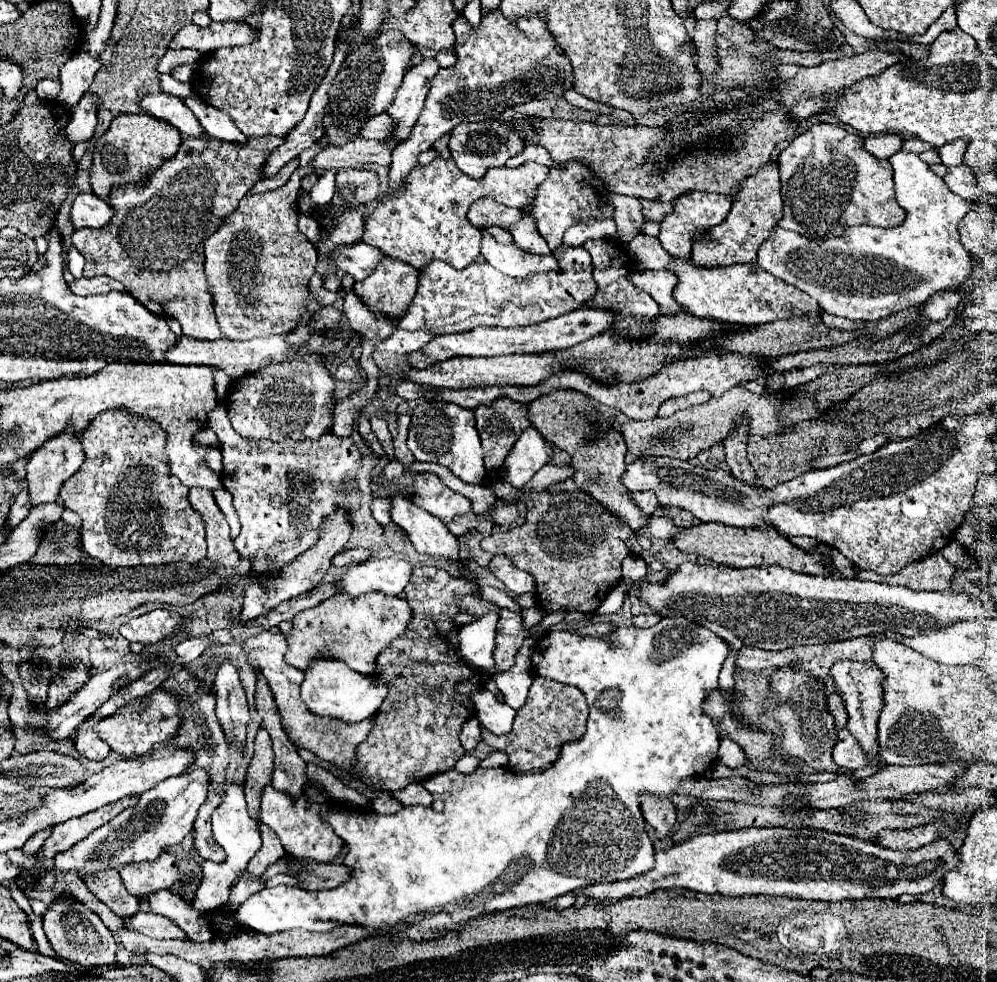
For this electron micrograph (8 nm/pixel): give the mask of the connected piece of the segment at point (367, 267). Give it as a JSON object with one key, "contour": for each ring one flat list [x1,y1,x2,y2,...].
{"contour":[[360,241,360,243,336,249,330,261,334,261,334,265,344,273,350,273,356,281,362,281,374,271,374,265,378,265,380,257,382,253,376,247,370,247]]}

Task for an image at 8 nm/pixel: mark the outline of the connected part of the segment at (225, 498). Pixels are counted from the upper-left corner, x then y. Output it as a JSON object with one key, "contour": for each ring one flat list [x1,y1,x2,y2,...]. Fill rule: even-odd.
{"contour":[[218,489,218,491,214,491,214,499,216,499,216,505,220,507,220,511,224,513,224,517,228,521,228,525,230,525,230,537,236,539,238,533,240,533,240,525,238,525,236,509,232,505,232,495,226,489]]}

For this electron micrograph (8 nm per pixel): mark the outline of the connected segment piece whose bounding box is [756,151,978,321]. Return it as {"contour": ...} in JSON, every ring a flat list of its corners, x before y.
{"contour":[[898,151,890,157,890,163,894,167,896,200,906,211,906,219,902,225,890,229,870,225,848,227,842,237,832,237,826,241,812,241,808,237,796,235,794,231,776,227,774,235,758,251,758,265,778,279,808,293,812,299,816,299,824,313,838,315,850,321,882,321,902,309,924,303,936,291,960,287,968,279,972,267,978,263,978,259,964,249,958,235,958,223,974,203,952,193,916,153]]}

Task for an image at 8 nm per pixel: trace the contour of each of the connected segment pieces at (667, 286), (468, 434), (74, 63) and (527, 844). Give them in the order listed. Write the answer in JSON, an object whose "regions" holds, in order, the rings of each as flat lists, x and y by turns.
{"regions":[[[634,269,630,273,630,279,634,281,636,287,640,287,642,291,650,293,658,305,666,311,672,311,672,313,678,313,682,311,680,303,672,297,672,291,678,283,678,277,674,271,670,269,664,269,664,271,646,271,646,269]],[[446,401,420,403,412,413,408,449,412,451,416,461,440,463,466,483,478,485,478,481,486,477,486,469,482,463,482,445,474,425,474,411,458,407,454,403,446,403]],[[86,51,76,53,68,63,60,67,62,89,58,93,58,101,62,101,68,109,74,107,86,93,98,69,100,69,100,61,94,59,90,53]],[[684,617,680,619,662,619,654,627,618,627,610,635,604,637,584,637,578,633,570,631,550,631,542,639,538,639,534,655,532,655,532,667,534,673,564,685,574,685,578,687,586,703,590,707,590,717,588,717,588,731,580,741,566,743,562,747,562,753,554,765,540,773,515,774,510,769,480,769,472,775,460,777,462,783,458,783,452,789,452,795,446,797,444,801,444,811,436,813,430,807,406,807,400,809,394,815,378,815,374,811,362,811,362,809,340,809,340,807,330,807,328,811,322,811,322,819,332,825,334,833,344,841,348,853,344,855,344,865,352,869,352,875,346,883,338,885,336,889,328,891,316,891,308,893,304,889,288,889,286,885,272,887,272,889,262,889,260,893,248,897,238,909,236,909,236,919,242,927,256,929,262,933,280,933,288,929,310,929,310,931,330,931,336,925,360,925,366,931,374,935,388,935,392,939,412,939,412,941,424,941,424,939,436,939,444,937,448,931,458,931,464,929,464,925,478,917,478,915,488,915,496,911,506,911,514,907,526,907,526,905,540,905,546,901,552,901,560,895,566,895,570,891,594,885,594,883,604,883,604,881,622,881,628,877,636,877,642,873,648,873,654,867,654,849,648,839,648,833,644,831,644,817,640,811,638,803,638,793,648,791,656,793,660,797,672,795,680,781,686,777,696,777,706,771,706,767,714,765,716,753,718,753,718,731,708,713,704,713,702,703,708,697,708,693,718,685,718,673,722,669,724,659,728,657,728,647,726,643,720,641,712,631,686,621]]]}

